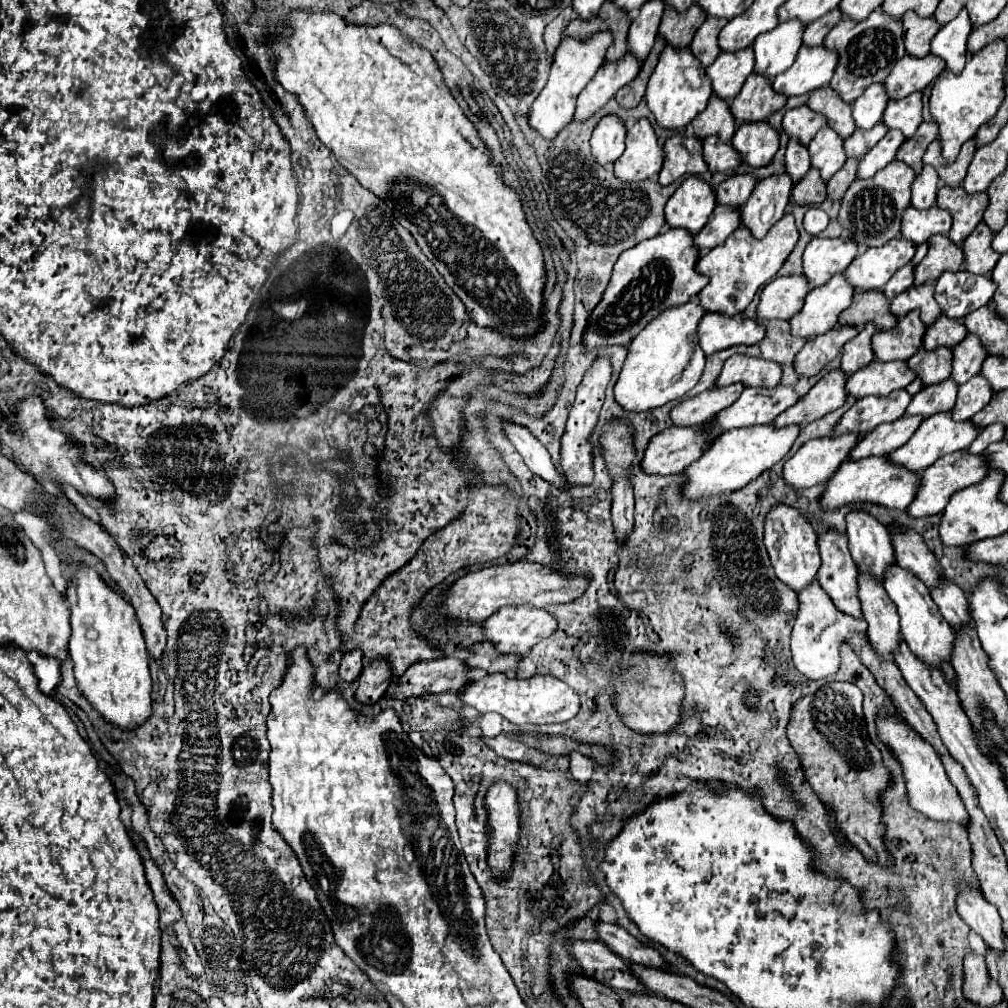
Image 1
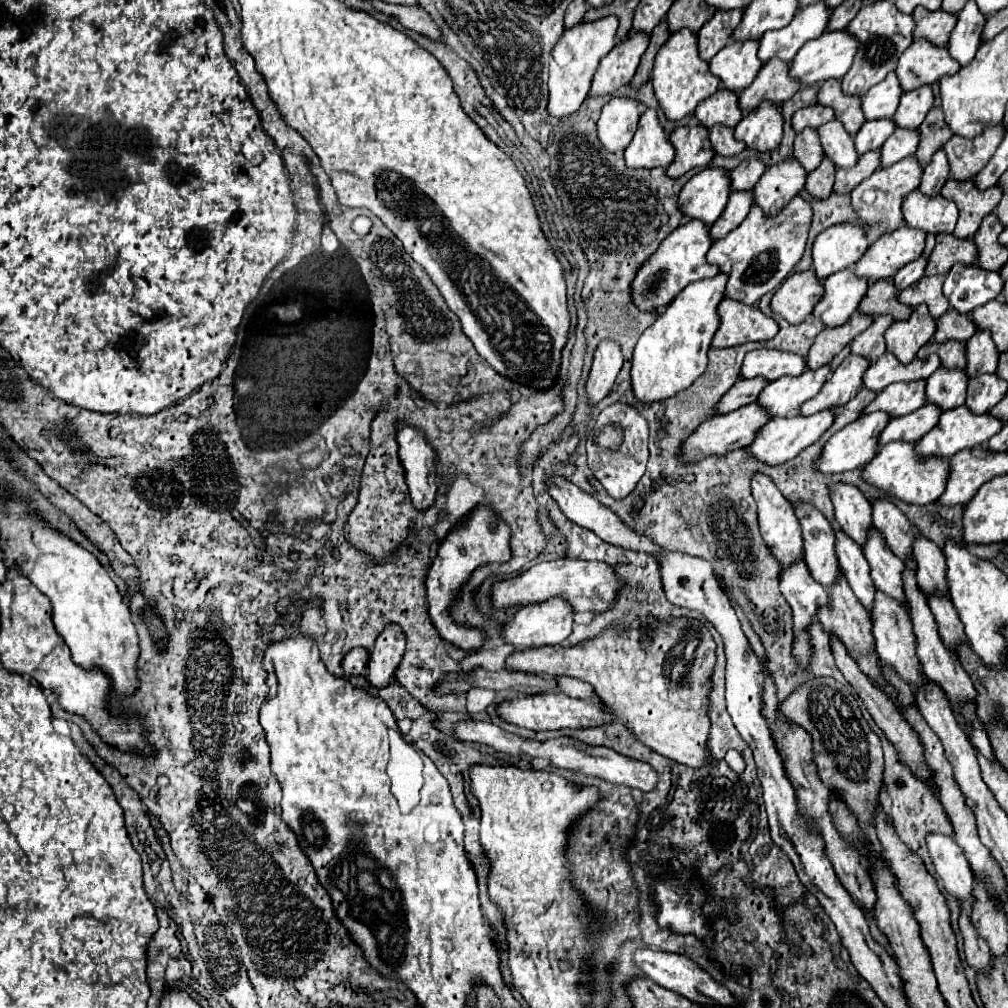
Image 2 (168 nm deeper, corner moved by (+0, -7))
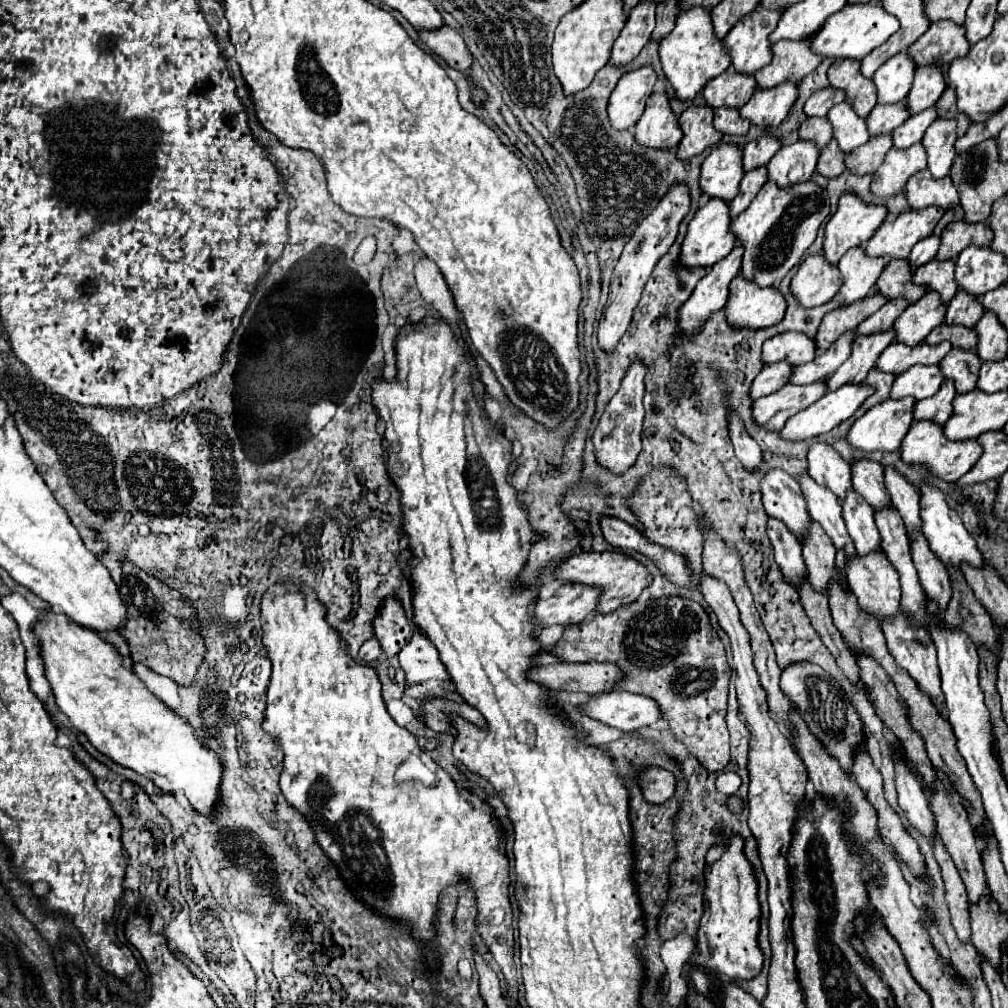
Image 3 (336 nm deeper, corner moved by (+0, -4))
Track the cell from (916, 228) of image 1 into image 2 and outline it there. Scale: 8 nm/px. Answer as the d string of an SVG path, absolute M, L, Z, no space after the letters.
M914 190L904 198L902 214L910 228L918 228L926 234L952 234L958 208L942 196L926 198L920 190Z

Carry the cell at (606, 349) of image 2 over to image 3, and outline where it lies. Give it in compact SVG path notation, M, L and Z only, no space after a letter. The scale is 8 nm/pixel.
M674 183L666 195L658 201L656 209L650 211L650 215L644 217L644 221L636 227L636 231L632 233L630 241L626 243L620 261L614 269L612 275L612 283L610 283L610 297L608 303L604 305L604 313L600 319L600 327L598 327L598 343L606 353L612 353L616 343L620 341L620 337L624 335L624 331L628 329L630 321L632 321L632 313L640 301L642 289L650 277L650 273L654 271L658 259L662 255L668 253L668 249L672 247L672 243L678 237L678 227L682 223L682 219L686 217L686 213L690 211L690 191L686 183Z

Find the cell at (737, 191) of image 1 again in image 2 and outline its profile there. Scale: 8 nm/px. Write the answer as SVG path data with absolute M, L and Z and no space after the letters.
M750 158L750 160L744 160L732 174L730 174L730 188L734 192L746 192L746 190L752 190L754 184L760 180L760 176L764 174L766 166L756 160L756 158Z

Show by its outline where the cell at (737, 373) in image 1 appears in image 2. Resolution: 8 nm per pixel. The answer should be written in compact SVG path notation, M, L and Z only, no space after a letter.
M752 350L746 354L740 378L764 378L768 382L780 376L800 376L804 372L804 358L790 352L774 350Z

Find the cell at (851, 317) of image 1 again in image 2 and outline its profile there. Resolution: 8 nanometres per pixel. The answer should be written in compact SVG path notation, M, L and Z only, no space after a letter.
M890 280L890 282L872 282L858 306L858 312L868 314L868 316L888 314L896 322L900 322L900 320L910 318L912 310L898 302L898 292L894 290L894 284Z

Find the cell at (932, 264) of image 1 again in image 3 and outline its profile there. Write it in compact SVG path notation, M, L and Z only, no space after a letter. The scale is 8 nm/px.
M952 221L942 231L942 245L938 249L936 259L956 259L964 247L970 243L974 245L990 245L994 239L994 233L988 223L968 223L968 221Z

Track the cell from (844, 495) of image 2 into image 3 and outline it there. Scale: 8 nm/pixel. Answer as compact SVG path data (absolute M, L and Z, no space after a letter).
M812 443L808 447L808 473L818 483L826 485L830 491L844 499L850 483L850 465L840 457L840 453L828 443Z

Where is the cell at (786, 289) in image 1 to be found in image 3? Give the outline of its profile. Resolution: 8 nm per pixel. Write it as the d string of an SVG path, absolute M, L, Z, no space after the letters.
M822 253L806 257L792 279L792 293L804 307L828 303L840 287L842 275L838 267L828 263Z

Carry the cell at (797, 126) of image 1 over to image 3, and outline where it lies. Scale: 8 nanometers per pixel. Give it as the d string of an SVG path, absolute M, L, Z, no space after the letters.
M824 87L820 91L816 91L804 105L804 113L808 117L824 117L836 103L844 101L846 93L834 87Z

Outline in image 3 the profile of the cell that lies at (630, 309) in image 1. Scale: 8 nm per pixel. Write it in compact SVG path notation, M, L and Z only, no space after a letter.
M710 199L702 209L698 209L698 213L694 215L694 219L688 225L688 233L686 239L682 243L682 253L680 253L680 265L686 267L712 267L714 263L718 263L722 257L726 257L732 247L738 243L736 235L730 231L730 209L728 203L722 199Z

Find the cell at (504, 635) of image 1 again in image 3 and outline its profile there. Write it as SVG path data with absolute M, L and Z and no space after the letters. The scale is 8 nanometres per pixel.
M562 583L562 587L550 597L540 599L534 609L534 621L540 627L548 625L574 625L582 623L588 613L592 613L602 595L600 587L584 583Z

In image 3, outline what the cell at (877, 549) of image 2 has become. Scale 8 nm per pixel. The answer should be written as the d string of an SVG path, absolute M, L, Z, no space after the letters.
M852 489L842 501L842 517L858 555L866 555L870 551L880 549L880 535L874 523L874 509Z

